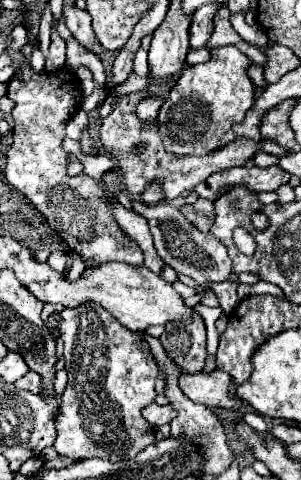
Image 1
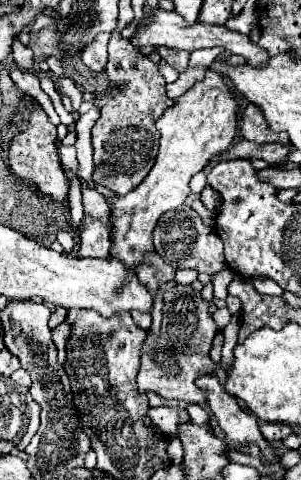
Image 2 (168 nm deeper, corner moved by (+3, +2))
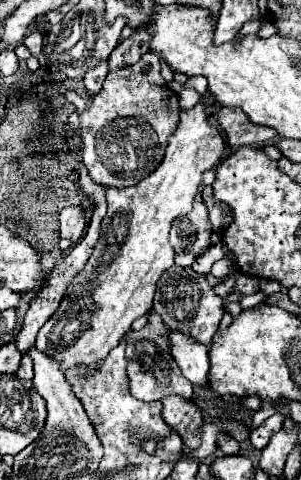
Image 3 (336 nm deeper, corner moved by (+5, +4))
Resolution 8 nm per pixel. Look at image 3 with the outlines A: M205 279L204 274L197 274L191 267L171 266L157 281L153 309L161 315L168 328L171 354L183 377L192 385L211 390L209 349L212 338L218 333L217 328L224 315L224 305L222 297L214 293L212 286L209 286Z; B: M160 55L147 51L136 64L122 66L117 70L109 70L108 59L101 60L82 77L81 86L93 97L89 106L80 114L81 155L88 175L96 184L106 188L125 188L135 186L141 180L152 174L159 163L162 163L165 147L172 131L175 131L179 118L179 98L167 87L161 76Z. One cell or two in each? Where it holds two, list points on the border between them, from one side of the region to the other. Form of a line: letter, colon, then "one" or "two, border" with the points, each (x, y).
A: two, border (168, 331), (180, 332), (209, 347)
B: two, border (110, 71), (104, 77), (102, 86), (93, 97)

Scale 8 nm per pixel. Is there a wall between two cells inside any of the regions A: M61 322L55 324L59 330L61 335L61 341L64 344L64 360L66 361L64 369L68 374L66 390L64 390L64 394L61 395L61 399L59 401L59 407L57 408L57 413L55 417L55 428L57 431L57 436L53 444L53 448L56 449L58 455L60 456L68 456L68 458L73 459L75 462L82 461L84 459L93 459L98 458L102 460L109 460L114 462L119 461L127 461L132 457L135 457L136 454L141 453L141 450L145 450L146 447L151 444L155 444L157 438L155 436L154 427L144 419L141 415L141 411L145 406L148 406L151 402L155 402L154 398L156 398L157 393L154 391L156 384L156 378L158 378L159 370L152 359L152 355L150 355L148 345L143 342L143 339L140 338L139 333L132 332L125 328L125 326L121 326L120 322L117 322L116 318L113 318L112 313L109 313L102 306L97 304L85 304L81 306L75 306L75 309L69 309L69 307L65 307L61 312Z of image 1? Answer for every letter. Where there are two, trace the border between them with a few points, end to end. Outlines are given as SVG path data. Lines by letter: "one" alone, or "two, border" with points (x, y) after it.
A: one

